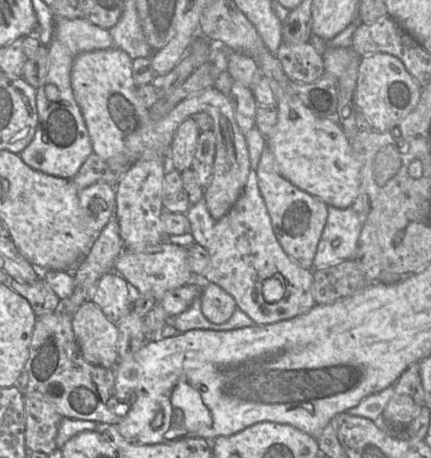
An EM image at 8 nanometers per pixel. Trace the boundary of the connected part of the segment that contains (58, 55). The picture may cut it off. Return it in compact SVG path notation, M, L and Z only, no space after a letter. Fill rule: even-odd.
M82 19L56 20L53 39L48 45L48 72L43 83L36 89L36 131L30 144L20 153L21 159L29 167L48 175L72 179L93 152L81 109L73 95L71 68L80 53L112 47L115 47L114 40L103 27ZM38 153L43 155L40 162L37 160Z

